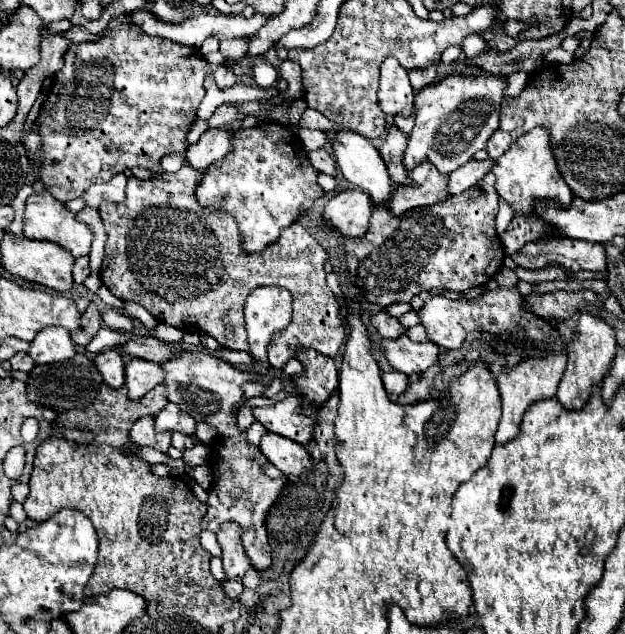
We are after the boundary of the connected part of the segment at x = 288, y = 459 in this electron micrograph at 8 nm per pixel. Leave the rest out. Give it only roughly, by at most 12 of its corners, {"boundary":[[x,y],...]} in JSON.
{"boundary":[[267,432],[259,444],[285,476],[307,476],[303,446]]}

